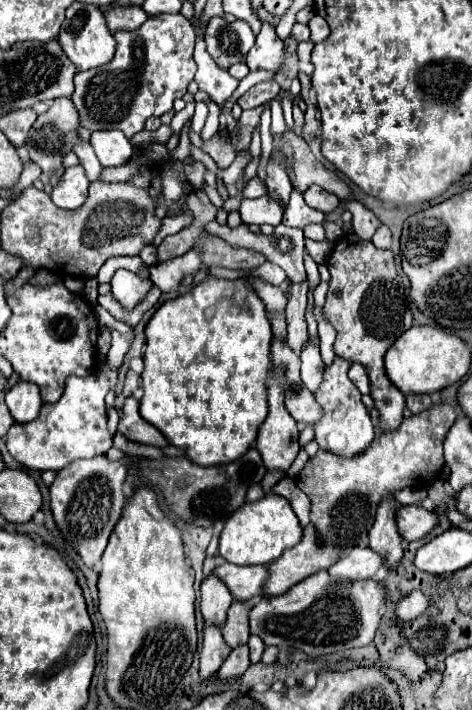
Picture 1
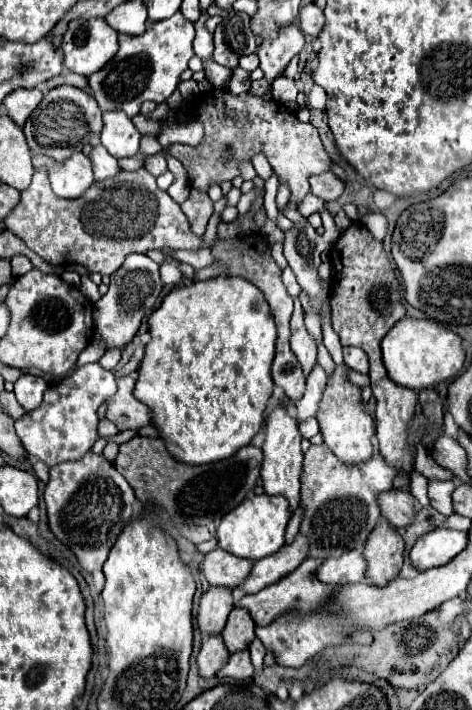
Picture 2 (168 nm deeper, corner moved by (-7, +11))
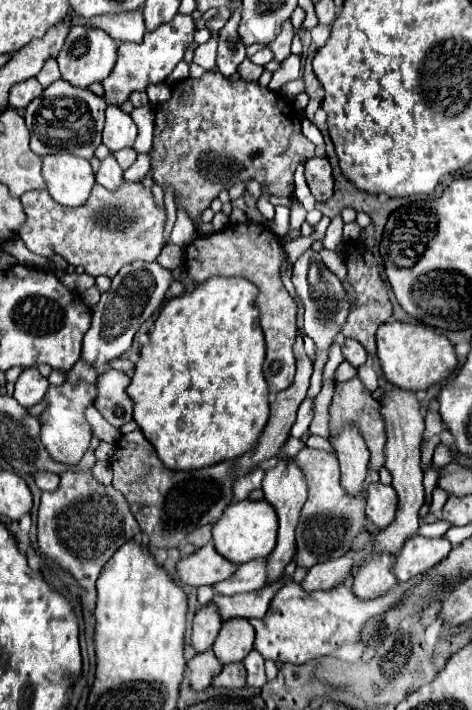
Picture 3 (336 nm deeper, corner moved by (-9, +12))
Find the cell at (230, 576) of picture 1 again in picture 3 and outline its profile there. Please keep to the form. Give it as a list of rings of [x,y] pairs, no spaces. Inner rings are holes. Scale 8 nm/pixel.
[[[206,544],[178,562],[178,576],[188,586],[214,586],[232,576],[236,568],[236,564],[216,552],[214,544]]]

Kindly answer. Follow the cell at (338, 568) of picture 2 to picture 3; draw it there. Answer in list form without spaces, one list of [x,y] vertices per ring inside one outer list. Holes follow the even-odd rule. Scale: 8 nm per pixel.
[[[350,556],[320,562],[308,570],[306,578],[302,580],[302,588],[304,590],[330,590],[334,588],[334,584],[342,584],[346,578],[352,576],[352,564],[354,562]]]

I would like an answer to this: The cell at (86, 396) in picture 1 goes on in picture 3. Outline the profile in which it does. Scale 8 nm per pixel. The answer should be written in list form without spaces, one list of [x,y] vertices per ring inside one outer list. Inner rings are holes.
[[[64,382],[60,386],[50,386],[44,400],[46,400],[46,408],[40,414],[40,426],[42,426],[40,440],[52,460],[68,466],[76,466],[92,440],[92,428],[86,422],[84,412],[96,400],[96,384]]]

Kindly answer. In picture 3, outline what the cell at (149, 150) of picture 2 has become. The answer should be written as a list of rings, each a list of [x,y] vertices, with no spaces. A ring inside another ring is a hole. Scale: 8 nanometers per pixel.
[[[140,106],[132,110],[132,120],[138,126],[138,138],[134,144],[136,152],[150,152],[152,150],[152,140],[154,140],[154,110],[152,106]]]

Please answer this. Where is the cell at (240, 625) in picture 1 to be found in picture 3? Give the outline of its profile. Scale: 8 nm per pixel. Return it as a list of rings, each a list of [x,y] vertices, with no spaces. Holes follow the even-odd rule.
[[[232,618],[222,624],[222,630],[214,642],[214,654],[222,664],[238,662],[248,656],[254,644],[254,628],[246,618]]]

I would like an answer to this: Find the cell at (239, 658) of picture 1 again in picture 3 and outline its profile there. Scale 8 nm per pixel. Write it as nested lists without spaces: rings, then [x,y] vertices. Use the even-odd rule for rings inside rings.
[[[232,662],[222,668],[222,672],[214,678],[214,686],[224,686],[224,688],[242,688],[246,680],[244,672],[244,662]]]

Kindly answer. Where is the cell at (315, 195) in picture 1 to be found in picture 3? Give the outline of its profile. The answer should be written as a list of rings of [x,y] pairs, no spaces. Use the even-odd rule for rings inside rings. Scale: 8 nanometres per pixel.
[[[310,158],[306,162],[306,182],[310,192],[314,194],[316,200],[326,202],[334,194],[334,178],[332,178],[332,166],[328,158]]]

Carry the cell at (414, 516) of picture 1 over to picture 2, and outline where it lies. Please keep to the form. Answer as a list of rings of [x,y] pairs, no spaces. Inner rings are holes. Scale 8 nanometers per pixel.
[[[390,489],[378,495],[380,515],[394,527],[406,527],[414,519],[416,513],[416,499],[410,491],[404,489]]]

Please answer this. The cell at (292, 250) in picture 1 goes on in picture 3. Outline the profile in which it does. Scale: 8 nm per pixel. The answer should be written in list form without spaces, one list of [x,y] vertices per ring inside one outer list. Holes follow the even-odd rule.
[[[312,250],[294,262],[292,282],[294,282],[296,294],[304,300],[304,306],[306,306],[304,332],[306,332],[306,336],[310,336],[314,340],[316,348],[326,350],[338,336],[342,324],[346,322],[348,310],[350,310],[342,282],[324,266],[324,262],[320,260],[320,254],[312,252]]]

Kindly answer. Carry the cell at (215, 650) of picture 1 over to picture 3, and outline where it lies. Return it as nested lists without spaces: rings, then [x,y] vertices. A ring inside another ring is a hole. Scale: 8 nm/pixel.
[[[212,650],[208,652],[198,652],[190,662],[190,682],[194,690],[204,690],[210,686],[212,678],[220,672],[222,664],[216,660],[216,654]]]

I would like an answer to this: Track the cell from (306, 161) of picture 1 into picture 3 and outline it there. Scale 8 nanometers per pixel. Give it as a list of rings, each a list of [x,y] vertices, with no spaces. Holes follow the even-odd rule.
[[[204,72],[202,78],[188,78],[188,80],[182,80],[176,84],[176,88],[172,88],[172,98],[158,104],[156,108],[156,128],[154,128],[154,152],[152,152],[152,170],[154,170],[154,182],[158,182],[160,186],[164,184],[170,184],[174,190],[176,190],[176,202],[182,202],[184,204],[184,210],[190,218],[196,218],[200,212],[204,212],[210,202],[226,188],[230,188],[232,184],[236,182],[246,182],[248,178],[256,178],[260,184],[268,184],[270,188],[270,194],[274,196],[292,196],[294,194],[294,172],[298,168],[300,162],[306,162],[314,156],[314,144],[302,134],[302,128],[300,128],[300,112],[296,112],[292,108],[292,104],[282,98],[280,94],[276,92],[270,92],[266,88],[260,88],[256,82],[244,82],[244,80],[236,80],[236,82],[228,82],[224,76],[220,76],[220,72]]]

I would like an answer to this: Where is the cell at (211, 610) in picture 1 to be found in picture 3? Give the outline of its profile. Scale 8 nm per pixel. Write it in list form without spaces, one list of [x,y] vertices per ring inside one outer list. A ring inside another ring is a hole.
[[[208,602],[204,608],[200,608],[194,616],[194,626],[192,626],[192,646],[196,652],[206,652],[212,648],[220,628],[222,628],[222,616],[218,608]]]

